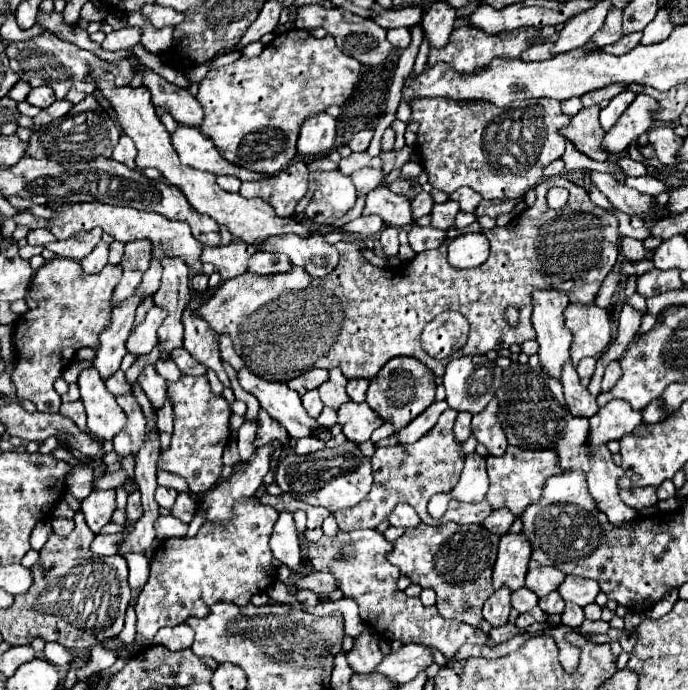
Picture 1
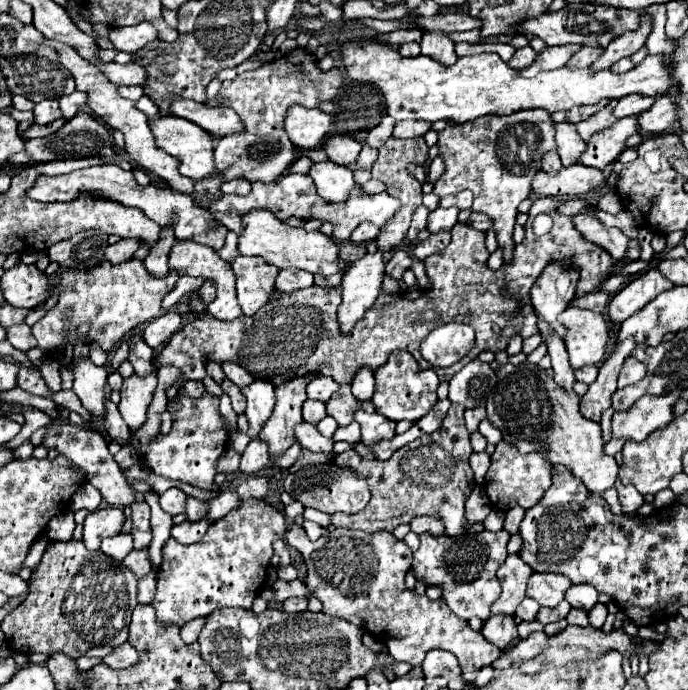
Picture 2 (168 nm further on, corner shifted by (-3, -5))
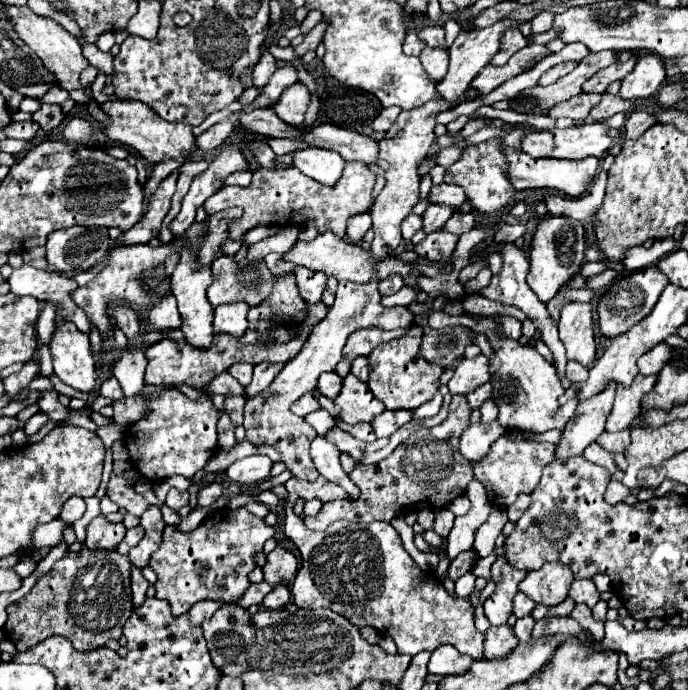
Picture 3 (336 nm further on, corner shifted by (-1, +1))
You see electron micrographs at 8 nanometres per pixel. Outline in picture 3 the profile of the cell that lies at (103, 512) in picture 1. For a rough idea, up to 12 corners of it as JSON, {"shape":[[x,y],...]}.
{"shape":[[98,515],[88,525],[86,547],[114,551],[126,527]]}

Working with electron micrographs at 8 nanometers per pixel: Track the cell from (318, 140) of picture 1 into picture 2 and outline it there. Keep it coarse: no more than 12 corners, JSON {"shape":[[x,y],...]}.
{"shape":[[290,107],[288,137],[302,151],[320,149],[332,117]]}

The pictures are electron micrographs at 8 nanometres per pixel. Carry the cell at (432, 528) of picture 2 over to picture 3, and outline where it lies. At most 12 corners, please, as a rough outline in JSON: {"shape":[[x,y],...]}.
{"shape":[[448,509],[436,517],[434,529],[446,537],[454,523],[454,513]]}

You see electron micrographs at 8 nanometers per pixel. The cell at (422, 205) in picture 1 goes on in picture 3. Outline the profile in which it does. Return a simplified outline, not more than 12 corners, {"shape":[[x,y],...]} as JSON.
{"shape":[[408,215],[402,221],[402,237],[408,241],[422,229],[422,217]]}

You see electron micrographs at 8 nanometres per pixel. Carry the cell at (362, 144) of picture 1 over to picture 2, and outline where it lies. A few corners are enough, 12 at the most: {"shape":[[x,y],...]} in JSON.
{"shape":[[390,115],[368,131],[366,145],[380,149],[392,135]]}

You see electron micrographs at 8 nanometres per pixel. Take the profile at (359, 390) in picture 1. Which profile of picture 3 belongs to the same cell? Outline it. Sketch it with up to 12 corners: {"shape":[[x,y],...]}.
{"shape":[[356,357],[352,373],[368,381],[368,359]]}

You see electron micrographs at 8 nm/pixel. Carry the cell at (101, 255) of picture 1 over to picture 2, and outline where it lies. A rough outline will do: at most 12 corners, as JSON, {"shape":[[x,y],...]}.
{"shape":[[138,239],[108,245],[104,261],[122,263],[140,247]]}

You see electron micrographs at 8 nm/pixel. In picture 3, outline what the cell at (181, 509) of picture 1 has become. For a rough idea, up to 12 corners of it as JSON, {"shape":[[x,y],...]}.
{"shape":[[210,483],[200,491],[198,505],[210,507],[222,493],[222,483]]}

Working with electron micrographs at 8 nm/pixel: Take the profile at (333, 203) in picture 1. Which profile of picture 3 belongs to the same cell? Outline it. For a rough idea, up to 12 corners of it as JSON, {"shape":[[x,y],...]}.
{"shape":[[304,147],[292,165],[322,185],[334,185],[344,159],[328,149]]}

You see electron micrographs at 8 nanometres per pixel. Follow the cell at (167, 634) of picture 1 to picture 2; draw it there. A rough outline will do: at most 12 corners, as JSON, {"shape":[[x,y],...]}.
{"shape":[[194,619],[180,629],[182,641],[198,641],[204,619]]}

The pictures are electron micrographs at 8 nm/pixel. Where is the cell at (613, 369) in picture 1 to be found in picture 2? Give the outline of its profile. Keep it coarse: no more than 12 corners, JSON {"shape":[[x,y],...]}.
{"shape":[[628,357],[620,371],[618,387],[640,381],[646,375],[638,359]]}

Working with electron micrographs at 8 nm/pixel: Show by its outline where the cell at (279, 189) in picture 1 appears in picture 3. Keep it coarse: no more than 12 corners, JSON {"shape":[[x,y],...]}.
{"shape":[[348,161],[336,185],[298,169],[256,169],[226,185],[208,215],[242,207],[238,239],[256,225],[346,235],[368,211],[376,175]]}

